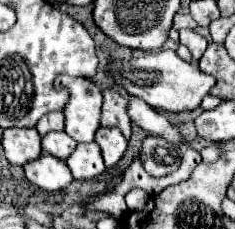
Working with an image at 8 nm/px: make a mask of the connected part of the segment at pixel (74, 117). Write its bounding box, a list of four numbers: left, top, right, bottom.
[53,75,103,143]

